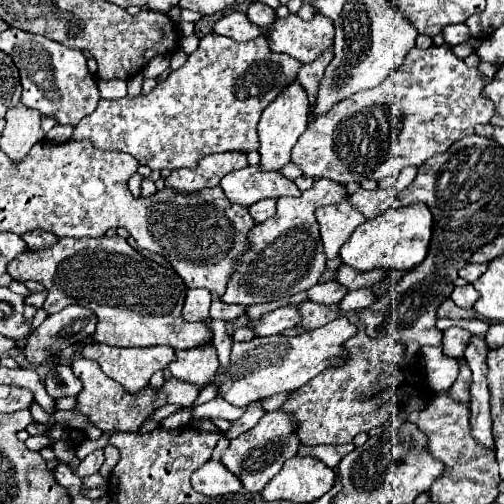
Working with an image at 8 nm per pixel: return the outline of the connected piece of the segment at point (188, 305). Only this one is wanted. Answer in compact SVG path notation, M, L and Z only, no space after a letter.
M188 289L182 317L186 321L204 321L210 309L210 293L206 289Z

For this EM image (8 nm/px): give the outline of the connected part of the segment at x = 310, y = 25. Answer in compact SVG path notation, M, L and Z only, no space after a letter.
M298 15L278 19L270 29L270 47L276 53L286 53L300 63L312 63L324 51L332 49L334 27L324 15L316 15L312 21L302 21Z

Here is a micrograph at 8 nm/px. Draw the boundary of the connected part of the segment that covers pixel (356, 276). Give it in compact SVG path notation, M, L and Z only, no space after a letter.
M342 263L342 265L338 267L338 271L336 271L334 281L340 283L342 287L346 287L348 291L354 291L354 289L362 289L362 287L372 287L372 285L378 283L382 277L384 277L384 271L360 273L360 271L354 271L352 267L348 267L348 265Z

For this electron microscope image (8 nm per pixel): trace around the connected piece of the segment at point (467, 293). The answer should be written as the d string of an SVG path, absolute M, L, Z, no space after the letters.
M464 285L464 287L456 287L456 289L452 291L450 299L452 299L458 307L462 307L462 309L472 309L474 303L476 303L476 299L478 299L478 293L474 291L472 285Z

